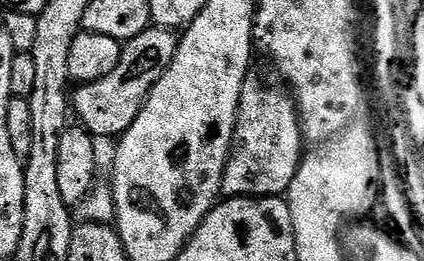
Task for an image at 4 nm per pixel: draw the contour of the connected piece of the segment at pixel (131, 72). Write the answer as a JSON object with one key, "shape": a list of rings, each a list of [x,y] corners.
{"shape":[[[150,25],[139,36],[124,43],[121,59],[103,80],[78,85],[71,94],[71,110],[76,121],[84,126],[94,139],[113,138],[123,135],[139,116],[141,105],[149,99],[153,86],[165,75],[177,51],[178,35],[162,26]]]}

